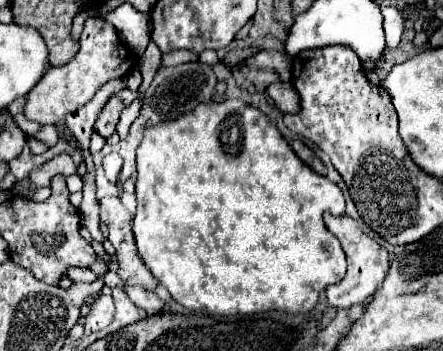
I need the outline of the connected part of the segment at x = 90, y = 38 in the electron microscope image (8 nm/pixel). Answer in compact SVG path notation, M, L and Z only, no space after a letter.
M92 17L86 21L84 31L80 35L80 51L66 65L48 67L48 71L30 91L30 99L26 99L24 115L40 125L56 125L64 121L66 113L72 113L86 105L106 81L124 77L134 67L134 61L136 61L134 55L118 39L112 23Z

